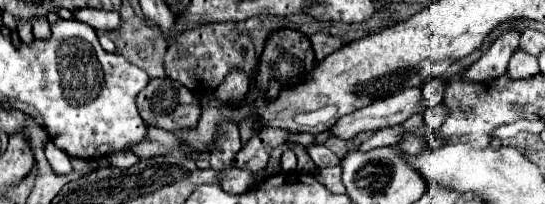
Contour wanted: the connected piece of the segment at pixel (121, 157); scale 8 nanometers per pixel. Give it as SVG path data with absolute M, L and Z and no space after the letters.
M131 151L113 153L113 155L107 155L105 159L107 159L111 165L115 165L115 167L121 167L121 169L127 169L127 167L131 167L131 165L135 165L135 163L139 161L139 157L137 157L135 153L131 153Z

